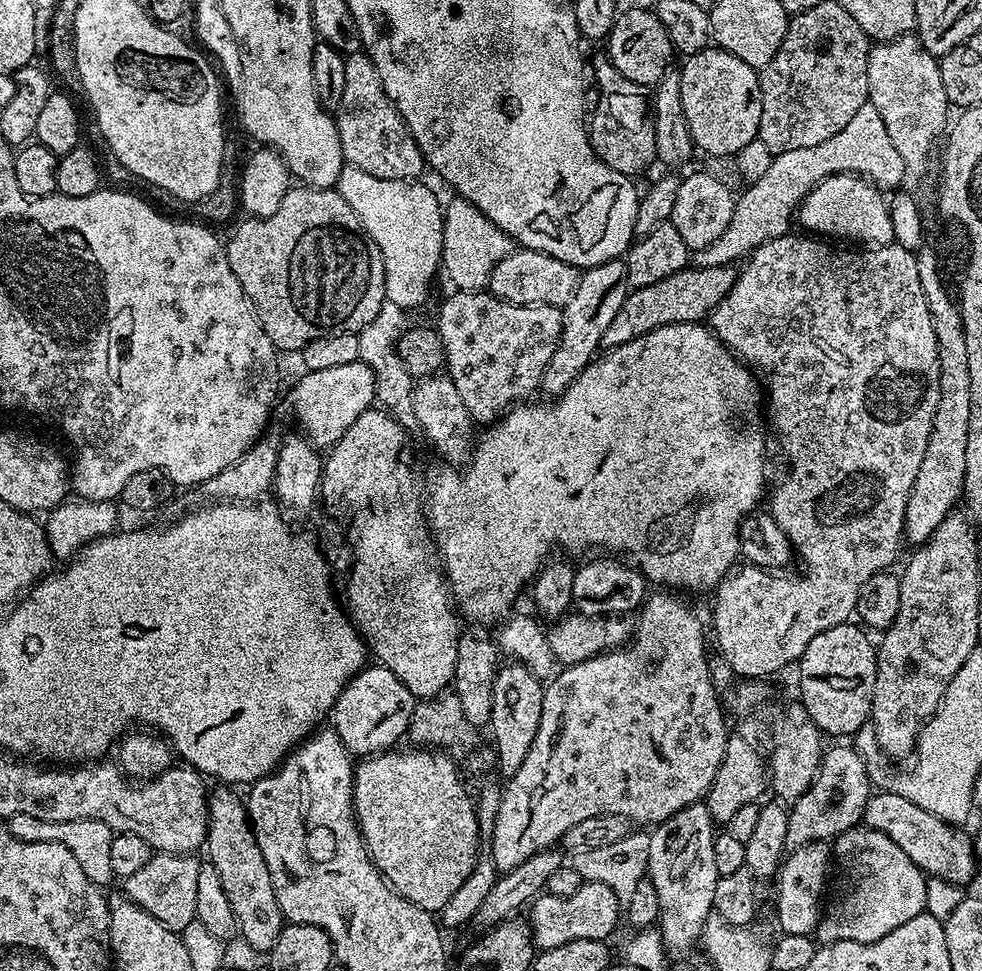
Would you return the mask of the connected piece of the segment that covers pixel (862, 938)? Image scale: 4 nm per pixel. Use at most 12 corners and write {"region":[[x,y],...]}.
{"region":[[886,834],[835,837],[852,889],[821,945],[869,944],[926,909],[926,874]]}

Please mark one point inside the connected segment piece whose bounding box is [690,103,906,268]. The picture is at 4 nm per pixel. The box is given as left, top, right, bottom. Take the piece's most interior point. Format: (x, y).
(766, 209)

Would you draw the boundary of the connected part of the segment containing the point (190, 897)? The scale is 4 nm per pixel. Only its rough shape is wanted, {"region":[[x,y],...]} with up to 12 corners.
{"region":[[154,854],[123,895],[182,934],[196,923],[192,854]]}

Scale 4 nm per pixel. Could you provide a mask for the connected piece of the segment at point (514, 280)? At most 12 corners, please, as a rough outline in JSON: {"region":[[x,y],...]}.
{"region":[[517,247],[489,274],[487,291],[511,304],[563,309],[580,272]]}

